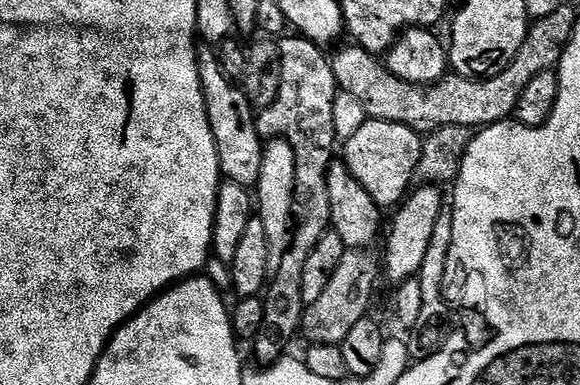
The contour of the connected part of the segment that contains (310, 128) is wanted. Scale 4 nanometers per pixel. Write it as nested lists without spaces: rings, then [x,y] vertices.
[[[285,36],[280,39],[281,47],[281,79],[279,80],[279,96],[275,104],[257,114],[257,131],[262,139],[272,140],[284,138],[295,152],[295,188],[293,189],[293,243],[283,256],[283,264],[272,271],[264,291],[265,316],[263,328],[259,336],[251,343],[253,354],[262,367],[274,365],[290,353],[289,345],[293,337],[298,337],[301,329],[301,318],[305,314],[306,304],[303,300],[303,267],[307,264],[307,256],[311,256],[315,244],[324,234],[331,230],[331,196],[327,196],[327,176],[329,166],[335,160],[333,149],[338,149],[339,139],[335,132],[335,96],[338,94],[337,81],[330,55],[315,42],[310,42],[300,36]]]

